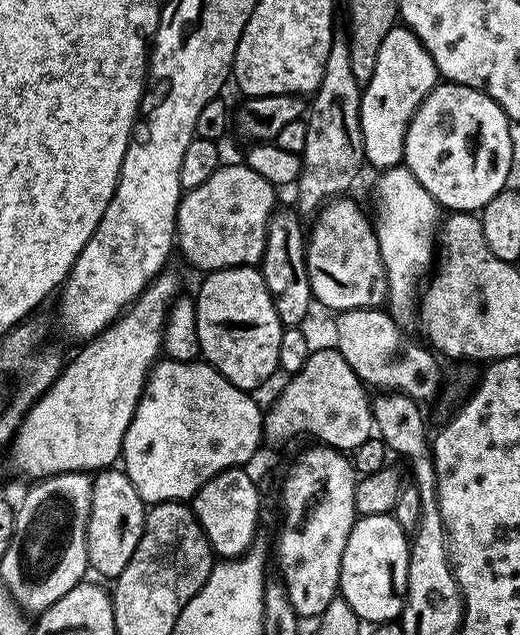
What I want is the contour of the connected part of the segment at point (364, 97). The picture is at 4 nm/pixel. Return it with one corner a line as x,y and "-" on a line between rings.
397,27
382,39
382,48
378,50
378,63
374,67
374,75
370,83
363,86
360,95
360,134
364,140
364,156
367,164
373,165
376,171
383,171
399,166
404,160
404,136
408,130
408,123
417,107
422,104
429,91
436,88
438,74
436,64
426,51
424,44
407,27

